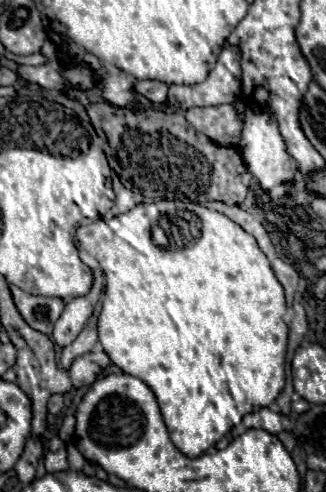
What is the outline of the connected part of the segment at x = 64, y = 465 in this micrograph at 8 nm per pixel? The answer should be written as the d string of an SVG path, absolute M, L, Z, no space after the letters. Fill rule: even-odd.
M62 447L56 453L46 453L46 471L56 473L56 471L66 471L68 469L68 459L66 459L66 449Z

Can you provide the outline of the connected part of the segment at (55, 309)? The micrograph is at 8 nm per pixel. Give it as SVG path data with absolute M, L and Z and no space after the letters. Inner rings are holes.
M10 285L10 291L12 291L12 297L14 297L14 303L20 311L20 315L24 317L24 321L44 333L44 335L52 335L52 327L56 323L56 319L60 317L62 309L64 309L64 303L56 297L40 297L40 295L30 295L22 289L18 289L16 285Z

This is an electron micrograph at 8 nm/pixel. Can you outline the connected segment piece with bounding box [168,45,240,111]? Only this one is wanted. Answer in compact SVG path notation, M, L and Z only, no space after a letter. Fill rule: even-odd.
M226 45L220 53L220 59L208 77L192 87L186 85L170 85L168 89L168 103L176 105L178 109L186 111L190 107L208 107L208 105L222 105L234 103L240 95L240 73L238 73L238 57L240 49ZM192 89L198 97L184 97L184 93Z

